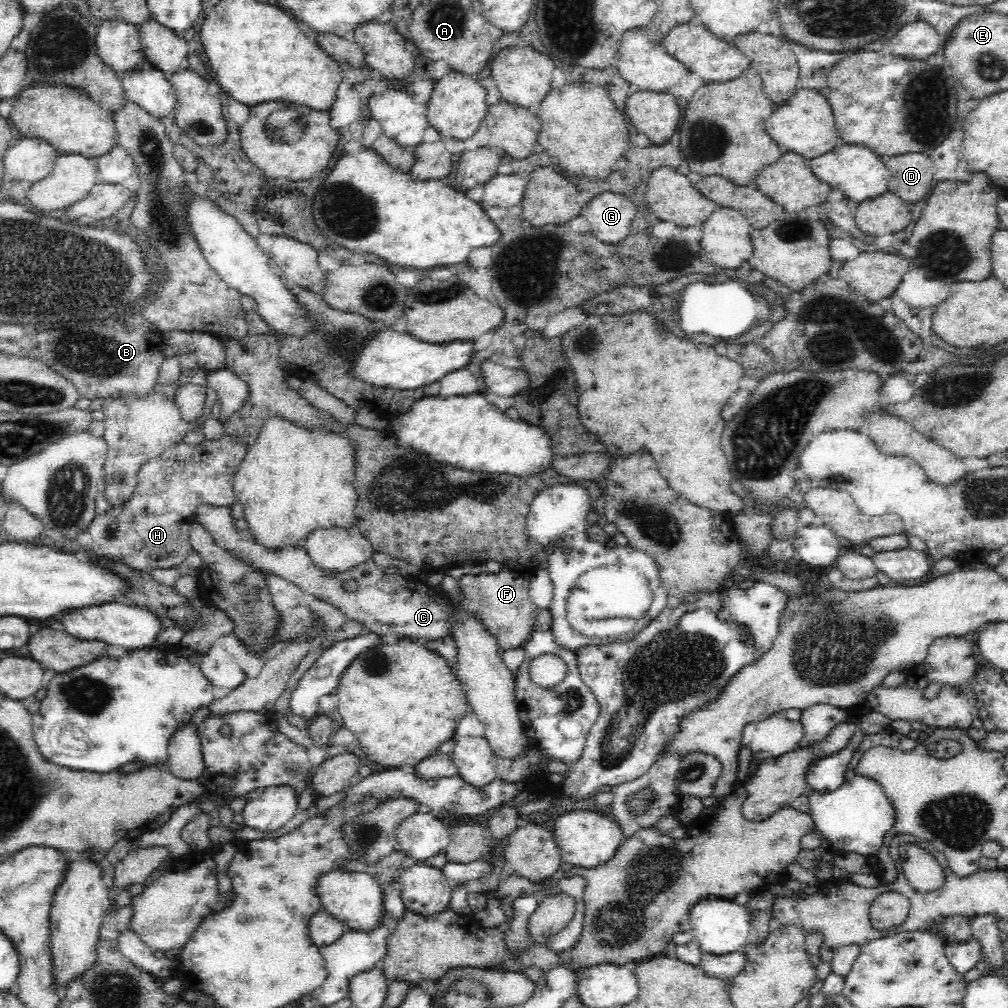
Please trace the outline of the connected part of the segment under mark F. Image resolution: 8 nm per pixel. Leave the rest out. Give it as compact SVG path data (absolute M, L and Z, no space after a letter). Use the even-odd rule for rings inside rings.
M506 562L498 574L488 572L466 574L457 581L461 587L461 604L496 638L498 648L510 650L523 646L533 633L534 622L539 608L532 603L529 595L533 569L525 564Z

